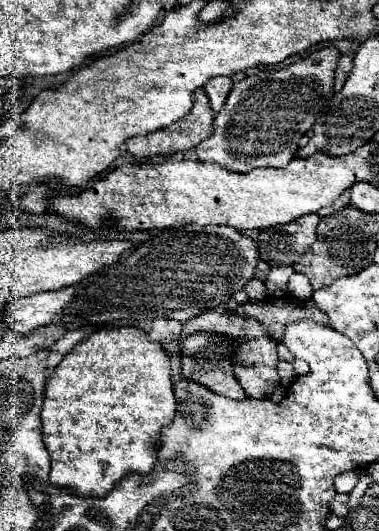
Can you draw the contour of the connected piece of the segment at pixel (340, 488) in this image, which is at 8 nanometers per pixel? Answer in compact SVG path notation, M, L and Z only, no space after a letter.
M350 471L350 473L338 475L338 479L334 479L334 491L350 493L354 489L354 485L358 483L358 477L360 477L358 471Z

